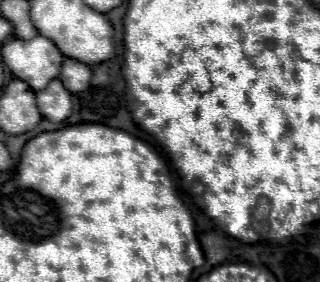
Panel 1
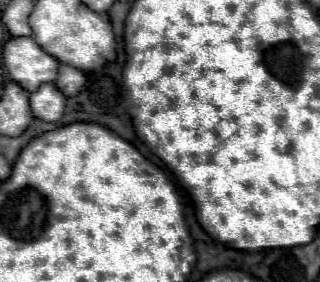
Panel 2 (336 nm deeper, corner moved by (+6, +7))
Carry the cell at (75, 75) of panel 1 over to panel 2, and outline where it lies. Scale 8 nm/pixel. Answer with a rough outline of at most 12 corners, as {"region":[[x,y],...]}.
{"region":[[60,65],[56,85],[66,97],[78,95],[86,73]]}

